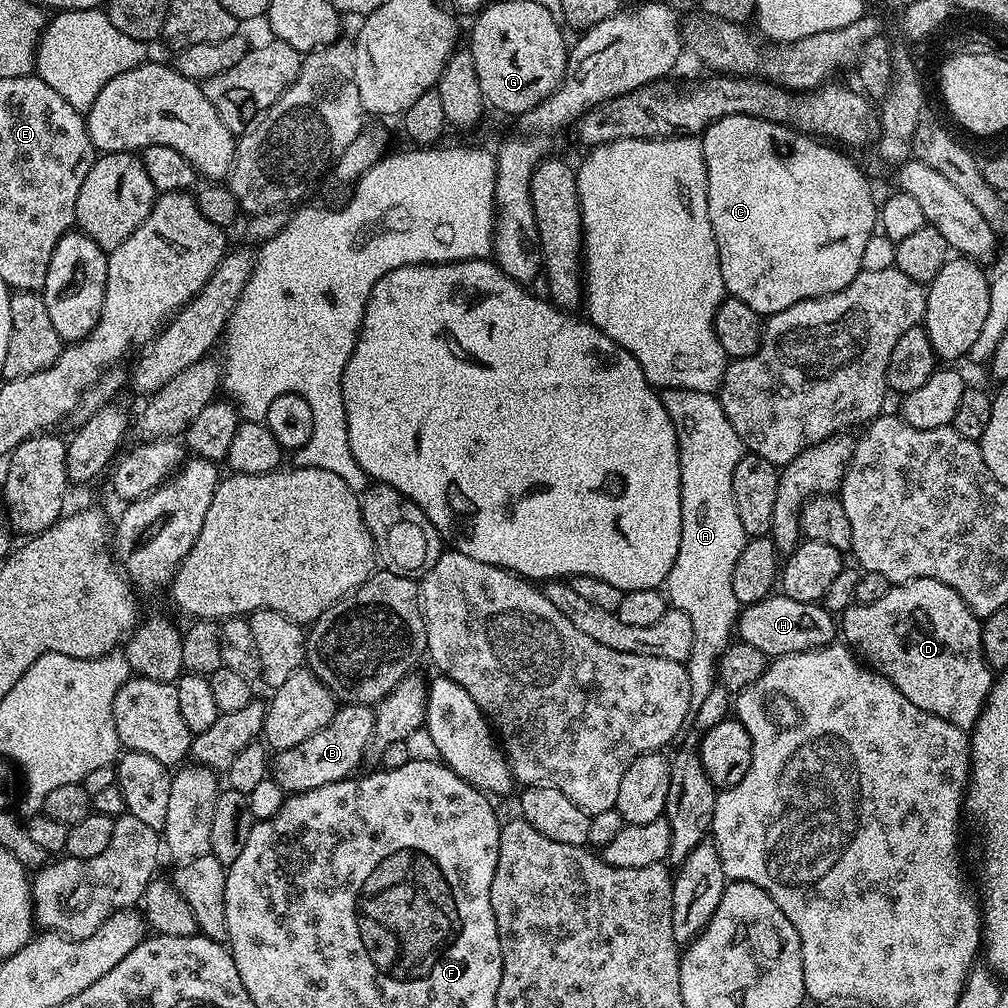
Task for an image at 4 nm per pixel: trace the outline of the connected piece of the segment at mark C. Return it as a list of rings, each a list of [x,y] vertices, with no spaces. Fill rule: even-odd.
[[[746,115],[723,117],[714,121],[702,133],[704,165],[708,179],[708,213],[720,255],[724,290],[728,296],[746,302],[746,306],[750,306],[750,310],[754,310],[762,318],[773,316],[775,312],[786,310],[803,300],[829,296],[842,290],[862,270],[862,249],[877,231],[878,200],[872,197],[872,188],[868,185],[867,178],[842,153],[835,152],[824,144],[828,145],[787,124],[775,124],[774,121]]]

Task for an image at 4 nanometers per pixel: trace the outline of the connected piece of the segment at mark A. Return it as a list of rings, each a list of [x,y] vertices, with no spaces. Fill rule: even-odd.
[[[666,388],[660,400],[674,422],[680,455],[682,486],[682,542],[678,558],[666,581],[671,607],[682,610],[694,626],[694,646],[688,659],[690,713],[695,714],[710,690],[718,684],[720,656],[728,647],[738,624],[742,605],[734,598],[734,562],[742,554],[749,536],[742,530],[738,506],[734,506],[734,466],[746,455],[738,430],[730,426],[719,395],[685,388]]]

